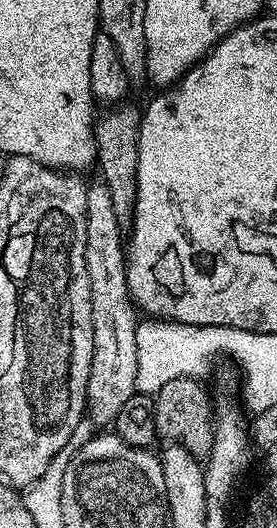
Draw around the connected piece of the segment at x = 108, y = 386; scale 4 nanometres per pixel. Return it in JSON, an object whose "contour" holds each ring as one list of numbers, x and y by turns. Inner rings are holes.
{"contour":[[94,179,86,185,84,239,94,336,92,367,86,384,86,407,89,420,95,426,106,427,114,422,116,415,120,415,120,407,124,407,136,391,136,331,140,317,126,287,124,227,116,219,116,211,112,211,112,195,101,179]]}

